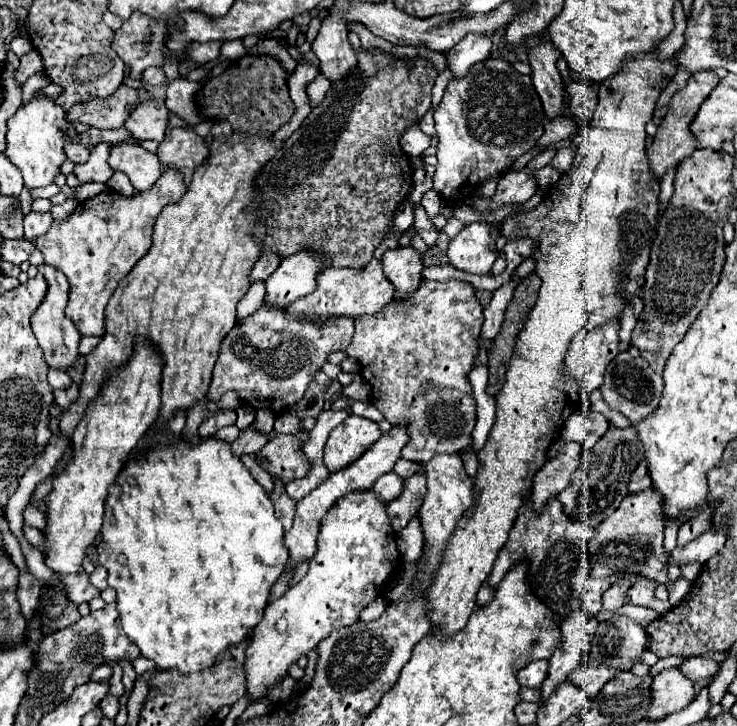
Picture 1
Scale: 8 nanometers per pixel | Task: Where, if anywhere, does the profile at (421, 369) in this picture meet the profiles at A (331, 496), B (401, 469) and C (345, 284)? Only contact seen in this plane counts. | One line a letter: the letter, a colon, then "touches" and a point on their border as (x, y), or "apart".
A: touches (406, 436)
B: touches (411, 460)
C: touches (376, 313)

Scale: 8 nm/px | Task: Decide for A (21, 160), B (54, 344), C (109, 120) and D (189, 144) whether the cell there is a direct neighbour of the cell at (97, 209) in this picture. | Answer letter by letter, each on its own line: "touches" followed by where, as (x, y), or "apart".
A: apart
B: touches (68, 296)
C: apart
D: touches (179, 174)

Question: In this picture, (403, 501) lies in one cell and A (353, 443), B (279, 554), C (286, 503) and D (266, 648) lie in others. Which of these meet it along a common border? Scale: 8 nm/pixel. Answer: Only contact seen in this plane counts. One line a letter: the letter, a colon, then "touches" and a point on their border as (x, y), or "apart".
A: apart
B: apart
C: apart
D: touches (388, 520)

